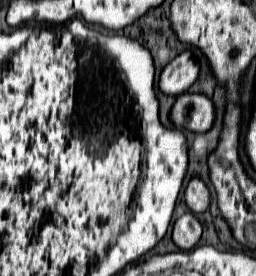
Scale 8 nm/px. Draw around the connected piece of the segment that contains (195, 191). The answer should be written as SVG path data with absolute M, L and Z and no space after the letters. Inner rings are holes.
M198 177L190 179L190 183L186 185L186 189L184 189L184 201L186 201L188 209L194 211L194 213L202 213L202 211L208 209L208 205L210 205L210 193L208 193L206 185Z

